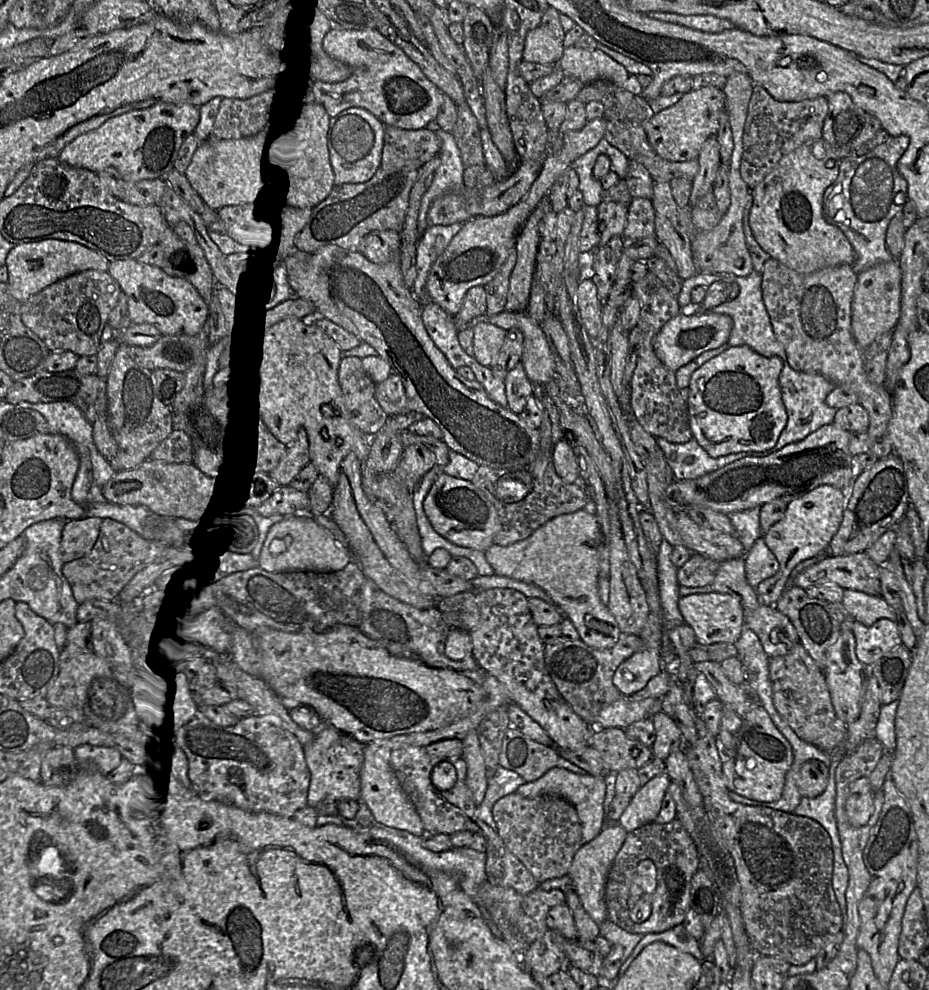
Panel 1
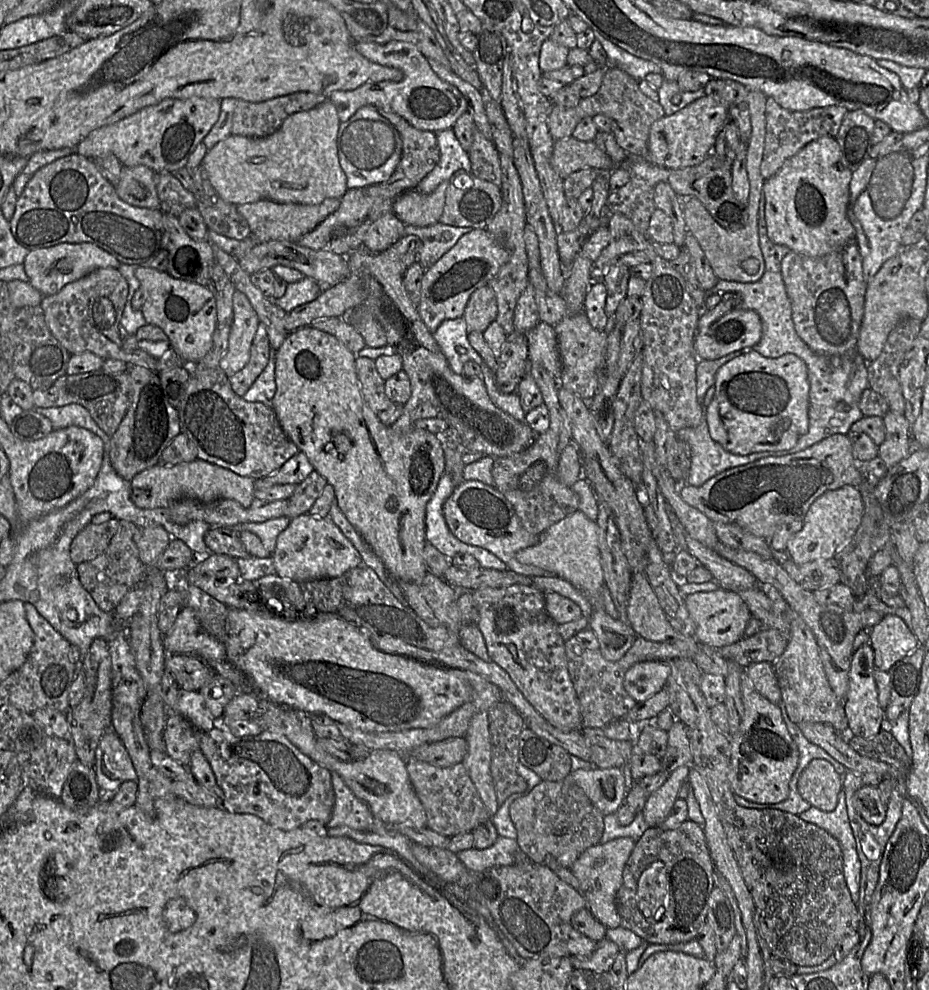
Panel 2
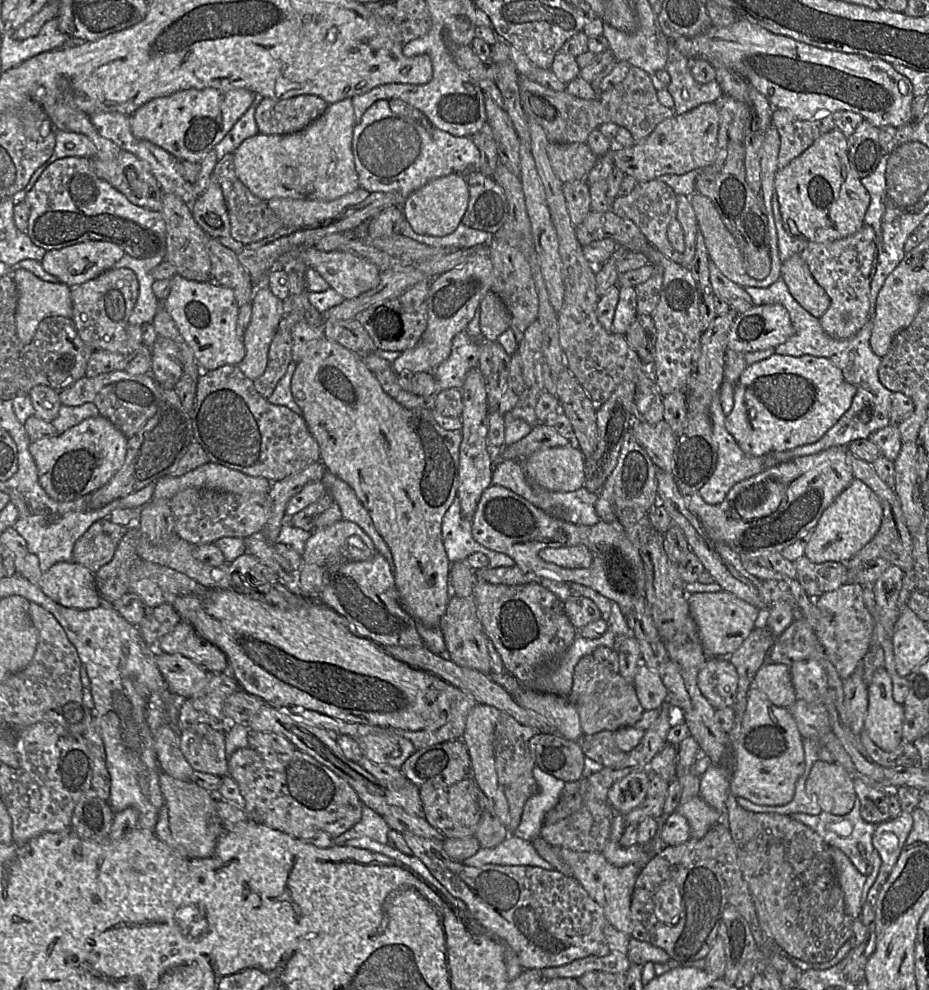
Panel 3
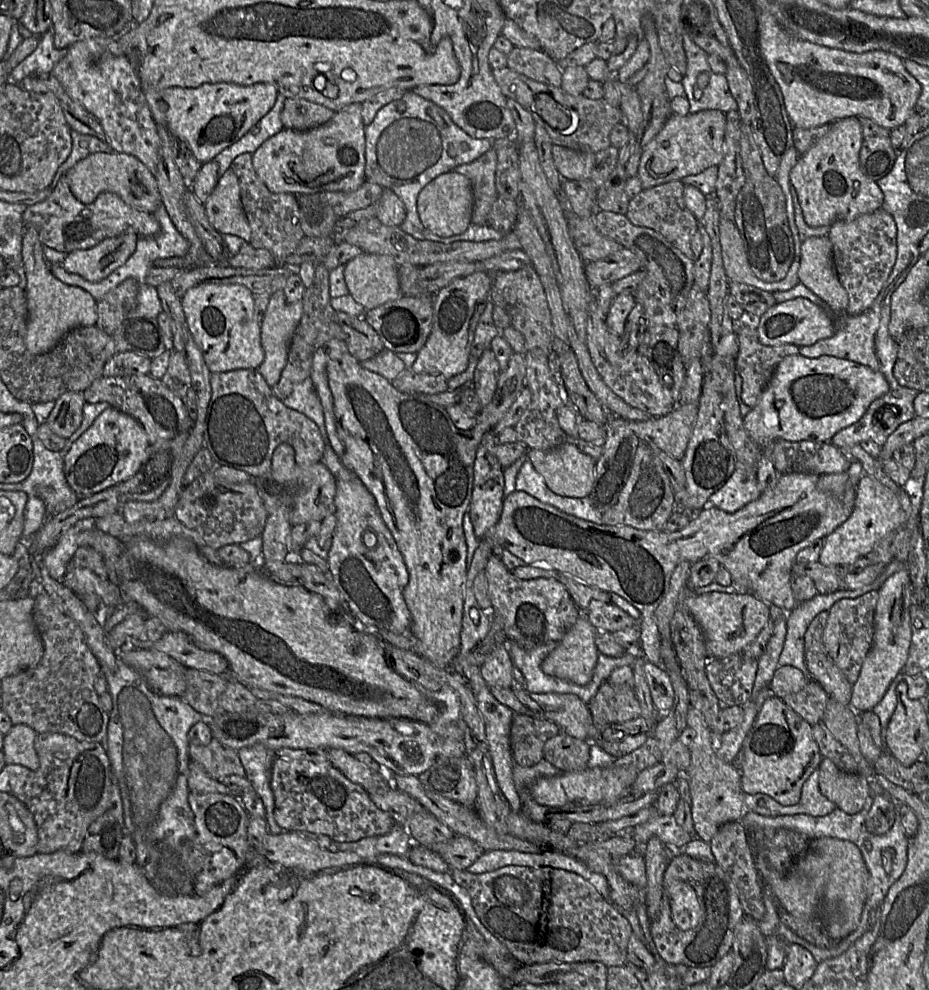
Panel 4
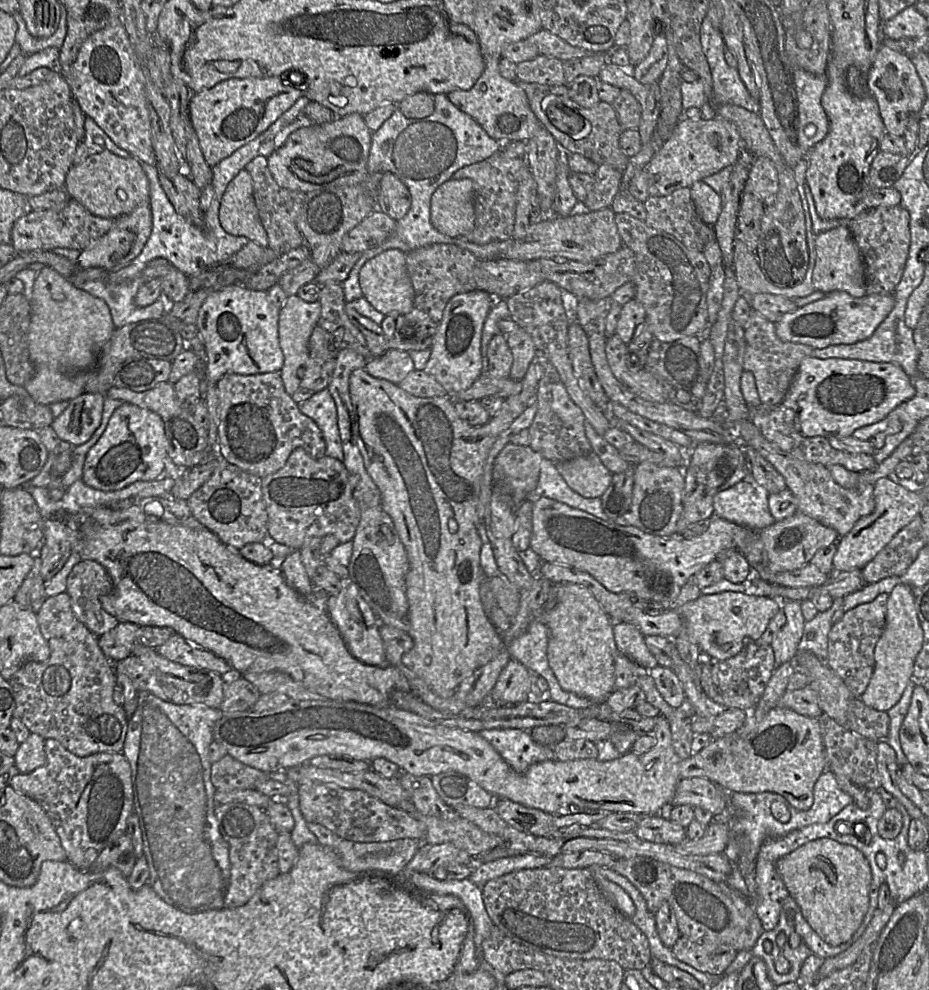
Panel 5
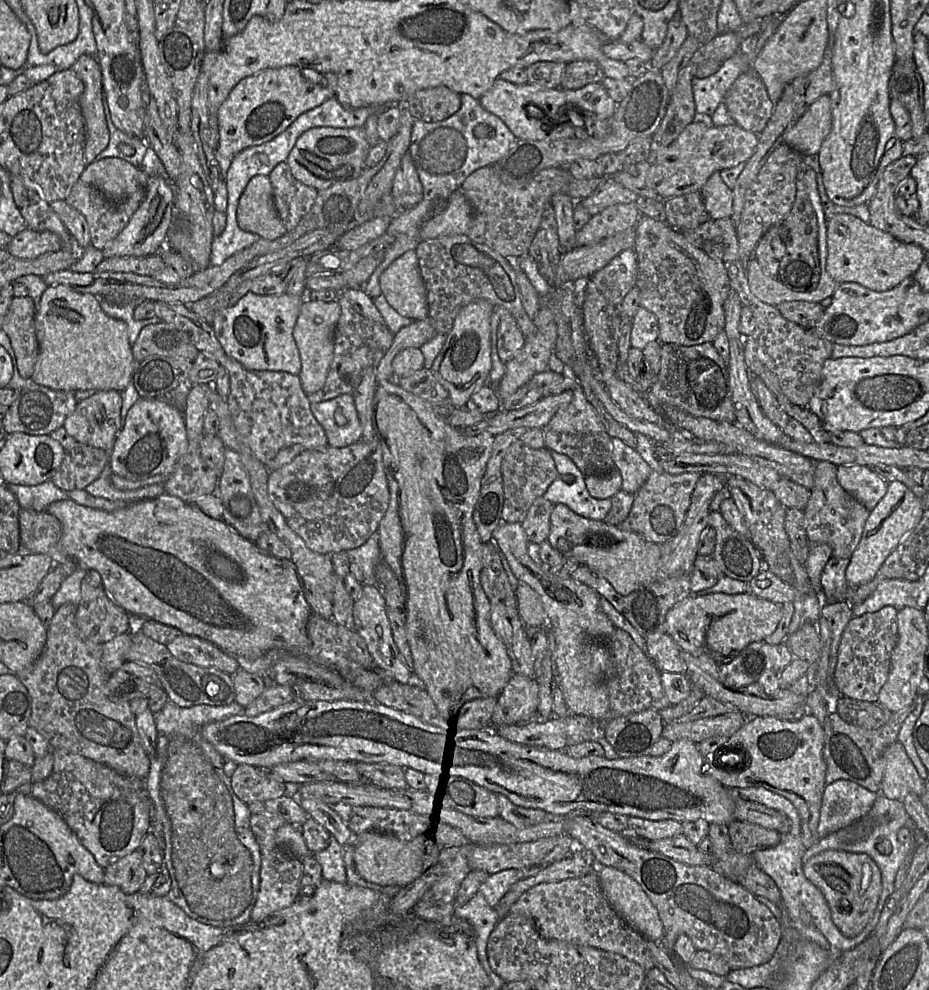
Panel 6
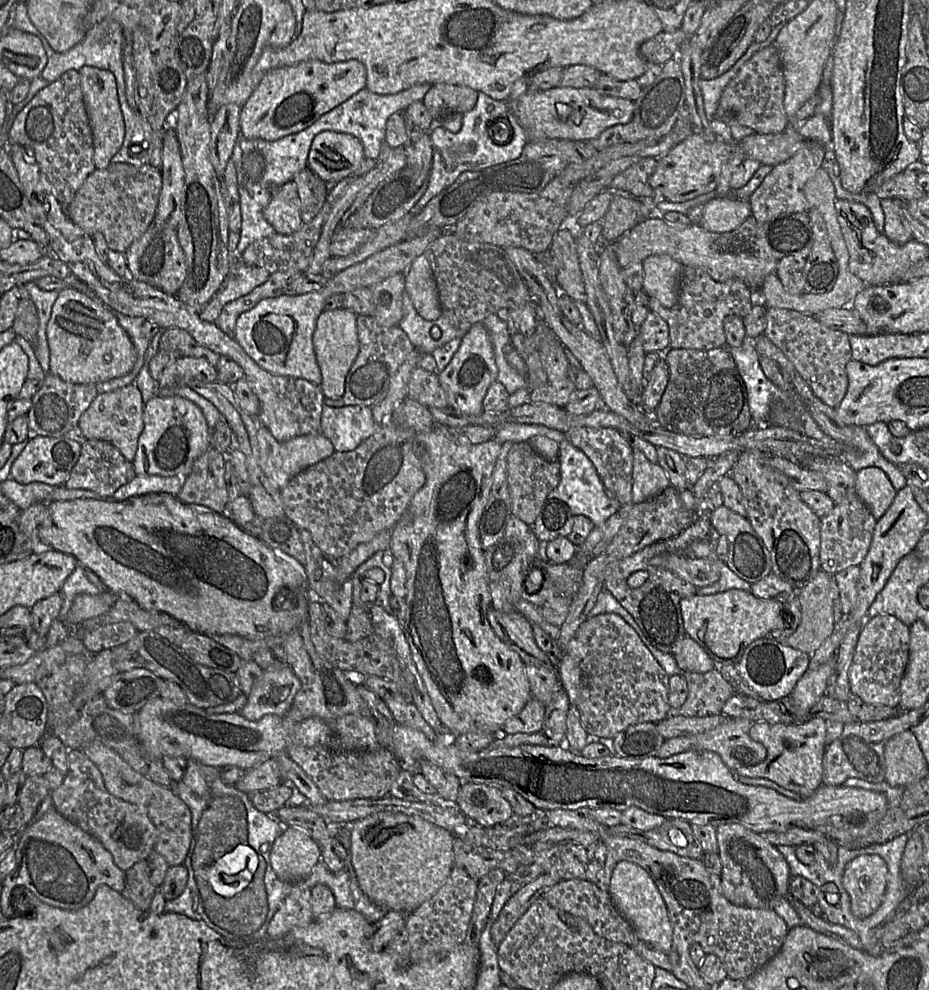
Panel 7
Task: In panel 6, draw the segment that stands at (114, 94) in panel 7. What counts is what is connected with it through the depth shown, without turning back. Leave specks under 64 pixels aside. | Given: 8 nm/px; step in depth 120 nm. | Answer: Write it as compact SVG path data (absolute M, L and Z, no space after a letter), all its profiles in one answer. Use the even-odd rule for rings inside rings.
M89 55L80 56L71 70L83 84L79 105L85 127L83 156L85 164L88 165L97 159L110 140L102 74L96 58Z

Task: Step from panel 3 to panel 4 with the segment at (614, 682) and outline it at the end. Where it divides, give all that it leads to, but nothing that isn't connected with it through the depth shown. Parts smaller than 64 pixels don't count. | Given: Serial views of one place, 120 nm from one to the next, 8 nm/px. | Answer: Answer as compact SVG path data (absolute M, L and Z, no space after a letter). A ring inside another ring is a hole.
M608 680L601 684L587 707L597 730L642 717L633 690L614 687Z

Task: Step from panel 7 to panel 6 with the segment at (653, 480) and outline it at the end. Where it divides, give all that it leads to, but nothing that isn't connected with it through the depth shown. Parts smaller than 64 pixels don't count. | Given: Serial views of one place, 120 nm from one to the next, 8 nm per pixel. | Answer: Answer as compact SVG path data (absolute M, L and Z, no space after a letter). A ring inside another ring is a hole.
M612 439L611 451L615 468L622 477L620 490L635 494L654 470L635 449L621 439Z

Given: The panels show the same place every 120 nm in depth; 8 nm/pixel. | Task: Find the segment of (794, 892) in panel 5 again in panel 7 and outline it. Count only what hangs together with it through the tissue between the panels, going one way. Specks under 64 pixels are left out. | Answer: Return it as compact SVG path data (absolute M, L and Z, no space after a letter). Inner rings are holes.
M877 855L857 856L845 865L842 885L850 897L851 912L867 918L883 903L888 883L888 866Z

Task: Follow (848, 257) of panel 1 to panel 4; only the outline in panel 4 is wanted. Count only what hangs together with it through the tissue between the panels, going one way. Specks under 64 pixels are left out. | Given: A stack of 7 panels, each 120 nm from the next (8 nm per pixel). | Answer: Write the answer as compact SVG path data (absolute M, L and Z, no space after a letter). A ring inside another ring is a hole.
M850 116L833 122L825 136L806 154L800 156L790 172L791 187L797 198L803 219L810 227L831 227L838 221L852 220L855 217L881 209L884 195L877 183L866 177L860 169L859 152L864 139L858 117Z

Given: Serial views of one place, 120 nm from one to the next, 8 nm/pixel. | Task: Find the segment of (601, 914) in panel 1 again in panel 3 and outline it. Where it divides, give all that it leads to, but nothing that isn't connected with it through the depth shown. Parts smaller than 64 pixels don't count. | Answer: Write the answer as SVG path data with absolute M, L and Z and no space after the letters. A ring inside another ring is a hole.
M564 847L557 849L561 859L573 871L575 877L588 892L589 896L603 909L608 924L615 929L631 935L631 899L637 875L641 867L629 864L617 867L609 863L602 852L579 852Z

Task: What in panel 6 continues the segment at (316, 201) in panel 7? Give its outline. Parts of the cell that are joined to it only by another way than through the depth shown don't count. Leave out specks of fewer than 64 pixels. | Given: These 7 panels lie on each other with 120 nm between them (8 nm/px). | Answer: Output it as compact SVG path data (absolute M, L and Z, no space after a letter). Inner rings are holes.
M286 162L276 165L268 177L275 209L286 231L291 232L311 210L319 191L297 180Z

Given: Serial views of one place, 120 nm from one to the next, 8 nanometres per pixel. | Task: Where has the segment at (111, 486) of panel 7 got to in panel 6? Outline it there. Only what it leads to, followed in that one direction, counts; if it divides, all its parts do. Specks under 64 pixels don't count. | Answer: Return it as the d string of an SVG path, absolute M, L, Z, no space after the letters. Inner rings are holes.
M82 443L66 452L51 481L65 491L82 490L97 479L110 479L110 452Z

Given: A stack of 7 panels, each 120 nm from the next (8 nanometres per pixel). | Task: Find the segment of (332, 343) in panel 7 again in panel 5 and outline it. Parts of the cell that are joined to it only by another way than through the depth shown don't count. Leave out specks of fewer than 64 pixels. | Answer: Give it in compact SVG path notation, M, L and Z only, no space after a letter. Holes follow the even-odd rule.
M296 295L288 296L286 302L280 307L278 320L279 344L284 355L284 364L279 372L286 391L292 395L301 385L304 374L304 365L309 357L308 343L312 331L319 320L321 304L306 302Z

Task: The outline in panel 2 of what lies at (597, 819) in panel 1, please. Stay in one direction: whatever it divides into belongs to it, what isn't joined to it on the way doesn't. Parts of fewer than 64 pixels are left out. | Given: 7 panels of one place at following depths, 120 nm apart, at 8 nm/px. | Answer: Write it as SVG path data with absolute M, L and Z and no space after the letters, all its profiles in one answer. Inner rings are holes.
M628 766L574 770L570 776L605 816L615 814L625 803L627 791L633 783Z

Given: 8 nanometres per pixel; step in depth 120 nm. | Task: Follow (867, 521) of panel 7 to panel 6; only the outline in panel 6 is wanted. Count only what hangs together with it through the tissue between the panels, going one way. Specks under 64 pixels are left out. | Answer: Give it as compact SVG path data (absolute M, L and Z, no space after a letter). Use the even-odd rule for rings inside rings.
M815 462L811 495L803 509L805 530L811 543L827 544L833 557L850 559L861 540L870 511L839 484L836 469L831 462Z

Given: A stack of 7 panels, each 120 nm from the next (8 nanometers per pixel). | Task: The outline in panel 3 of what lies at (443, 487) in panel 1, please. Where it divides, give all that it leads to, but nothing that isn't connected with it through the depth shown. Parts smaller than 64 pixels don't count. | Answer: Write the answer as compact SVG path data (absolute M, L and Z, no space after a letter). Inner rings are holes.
M492 484L482 494L477 509L471 520L471 532L476 542L487 549L504 553L511 557L515 565L525 572L532 572L540 577L549 578L568 584L580 584L589 587L604 597L619 604L624 616L630 612L642 612L645 608L645 593L649 575L640 550L628 539L623 527L617 522L577 525L557 517L550 516L542 509L522 496L498 485ZM563 546L586 546L593 555L592 564L588 568L563 568L542 560L540 551L547 548L557 549Z

